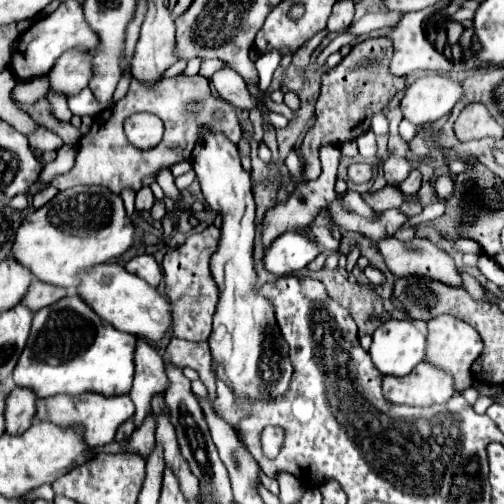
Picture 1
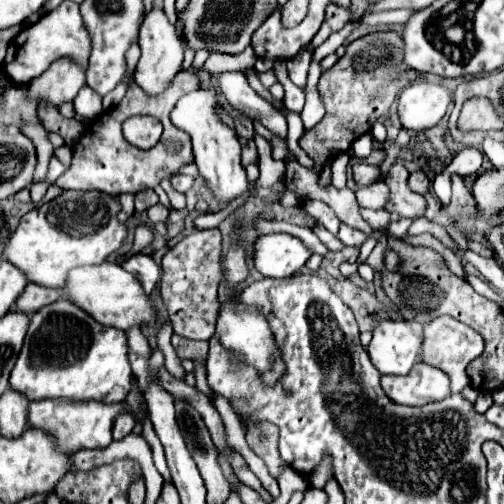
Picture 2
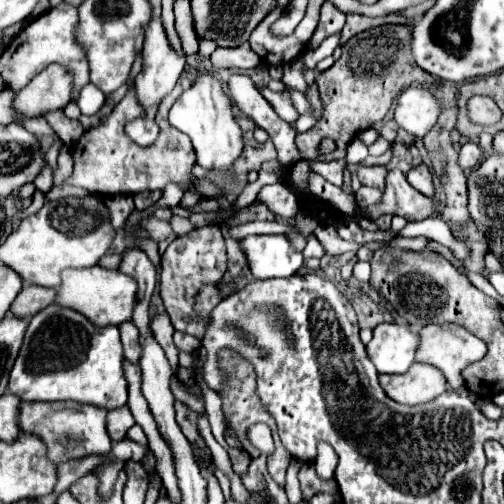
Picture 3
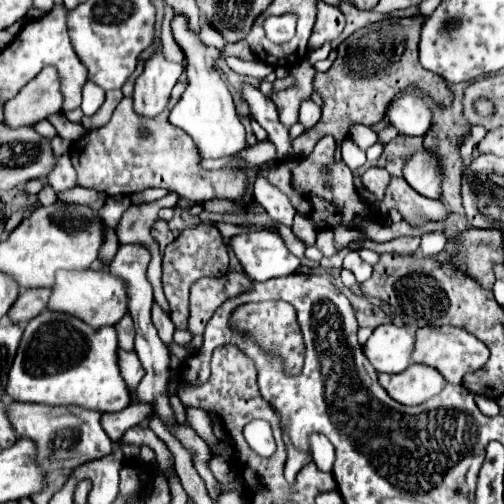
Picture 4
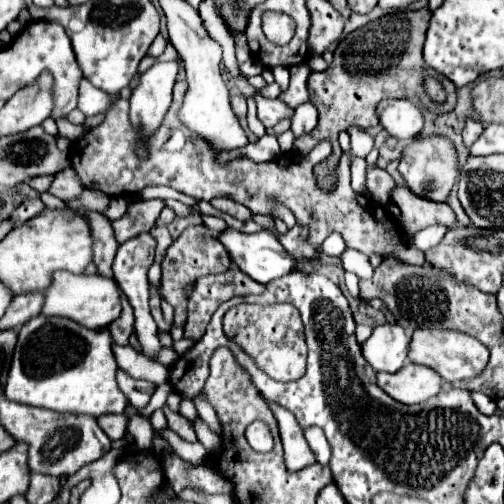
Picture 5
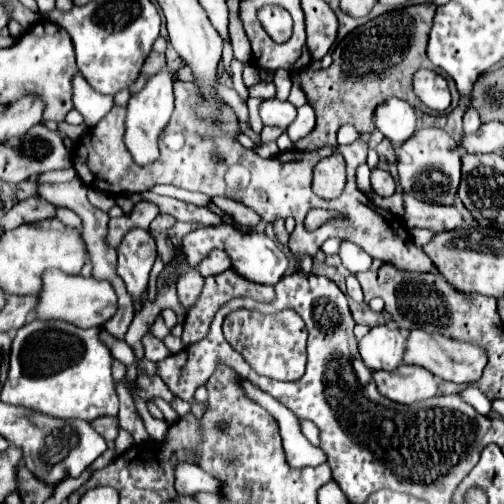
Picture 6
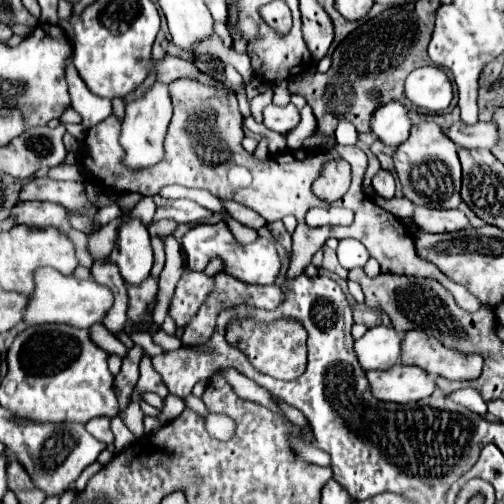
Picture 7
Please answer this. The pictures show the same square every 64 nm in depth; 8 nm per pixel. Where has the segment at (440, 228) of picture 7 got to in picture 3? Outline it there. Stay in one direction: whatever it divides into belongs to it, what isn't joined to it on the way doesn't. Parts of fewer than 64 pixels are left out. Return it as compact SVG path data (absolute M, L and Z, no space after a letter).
M390 170L380 202L366 212L372 220L380 218L382 214L398 214L404 216L408 222L414 222L436 216L438 204L432 198L416 192L400 170Z

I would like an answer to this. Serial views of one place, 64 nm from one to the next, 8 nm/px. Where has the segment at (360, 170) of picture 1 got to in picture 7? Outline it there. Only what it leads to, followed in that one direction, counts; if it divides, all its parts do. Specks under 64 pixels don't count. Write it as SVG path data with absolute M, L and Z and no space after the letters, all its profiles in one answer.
M380 170L372 180L372 188L378 196L382 196L386 200L394 198L394 176L388 170Z

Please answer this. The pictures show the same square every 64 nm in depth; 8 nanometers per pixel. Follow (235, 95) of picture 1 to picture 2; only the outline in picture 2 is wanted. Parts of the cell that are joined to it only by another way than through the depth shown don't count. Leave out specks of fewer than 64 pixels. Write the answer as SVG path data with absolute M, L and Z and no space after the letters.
M224 72L224 74L220 74L218 84L220 84L220 90L226 96L226 100L236 110L246 114L254 122L260 122L274 136L286 140L286 134L288 134L286 118L270 102L266 102L262 96L258 96L250 88L250 84L242 72Z

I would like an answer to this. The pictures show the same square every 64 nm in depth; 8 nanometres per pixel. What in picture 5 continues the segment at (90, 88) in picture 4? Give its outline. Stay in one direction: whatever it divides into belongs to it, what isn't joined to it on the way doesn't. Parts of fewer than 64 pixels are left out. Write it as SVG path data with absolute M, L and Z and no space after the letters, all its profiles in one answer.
M86 78L80 80L80 88L78 88L78 110L82 110L84 116L96 116L96 114L104 114L108 112L112 100L110 94L94 88L92 84L88 84Z

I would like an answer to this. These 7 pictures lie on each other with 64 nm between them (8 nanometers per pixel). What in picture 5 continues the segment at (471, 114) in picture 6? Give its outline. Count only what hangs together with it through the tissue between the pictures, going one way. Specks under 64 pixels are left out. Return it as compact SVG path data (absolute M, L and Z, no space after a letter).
M468 118L466 120L466 126L464 126L464 144L466 146L470 146L478 136L480 136L480 132L484 130L484 126L478 122L478 120L474 120L474 118Z

